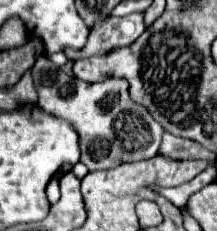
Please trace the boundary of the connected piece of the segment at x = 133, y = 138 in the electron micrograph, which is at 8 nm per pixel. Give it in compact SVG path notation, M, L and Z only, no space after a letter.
M40 55L32 67L36 91L40 95L38 107L50 115L68 119L80 133L80 161L88 169L112 169L120 163L150 159L158 153L164 127L152 119L150 111L140 107L128 95L126 79L104 79L98 83L84 83L62 67L56 67L48 57Z

